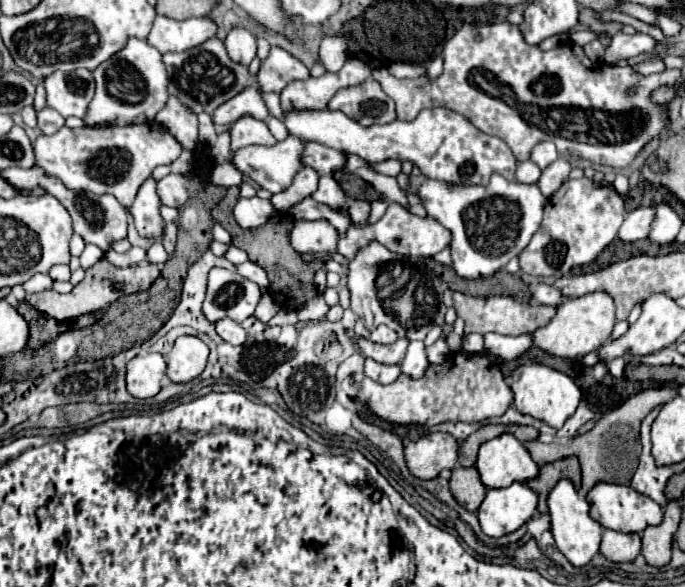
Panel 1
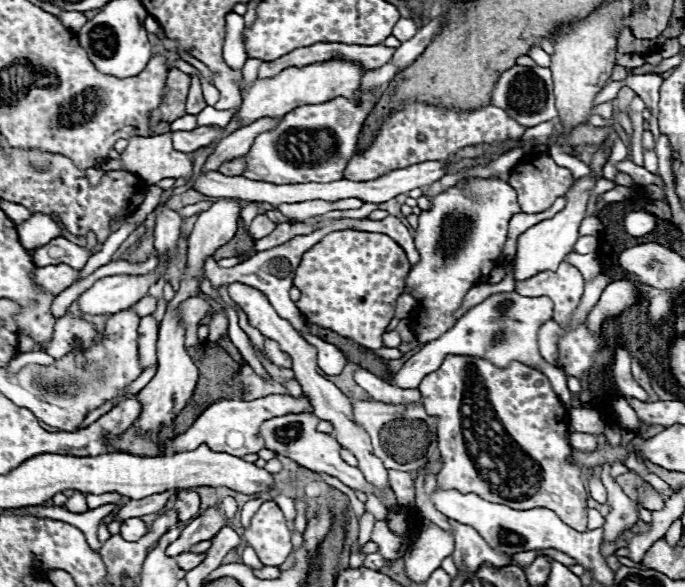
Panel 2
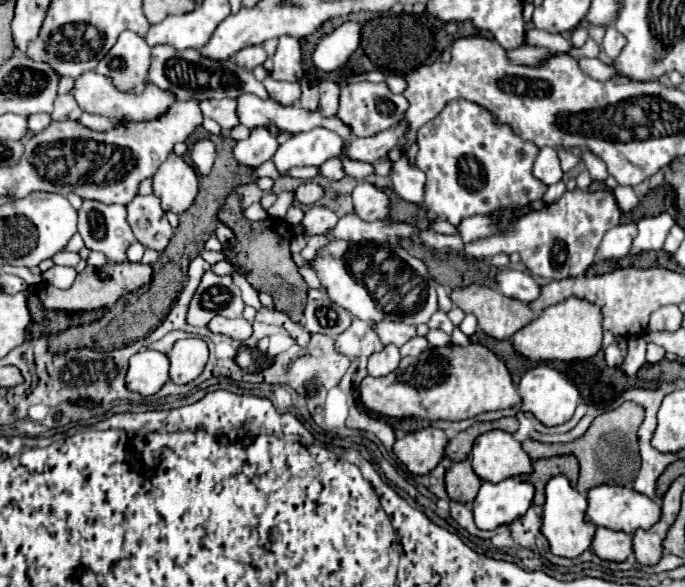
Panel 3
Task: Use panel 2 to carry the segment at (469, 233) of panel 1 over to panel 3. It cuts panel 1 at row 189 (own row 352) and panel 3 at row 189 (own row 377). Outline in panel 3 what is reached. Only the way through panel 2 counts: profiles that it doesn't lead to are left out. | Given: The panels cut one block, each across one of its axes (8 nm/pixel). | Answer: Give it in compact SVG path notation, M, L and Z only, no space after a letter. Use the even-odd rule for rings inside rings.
M406 156L392 164L392 184L400 198L422 206L422 192L426 186L426 174L416 166L408 166ZM560 180L560 182L552 184L552 186L548 186L548 190L544 192L542 200L544 200L546 204L552 204L554 200L558 200L558 198L562 196L562 192L564 192L564 190L566 190L566 184L564 184L564 180Z

